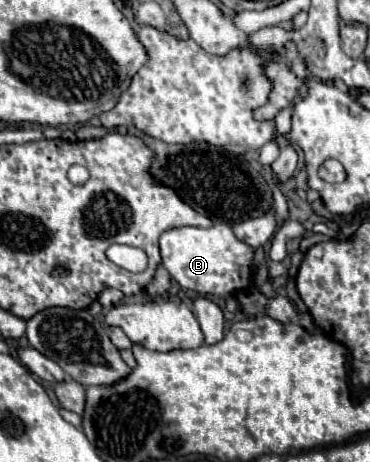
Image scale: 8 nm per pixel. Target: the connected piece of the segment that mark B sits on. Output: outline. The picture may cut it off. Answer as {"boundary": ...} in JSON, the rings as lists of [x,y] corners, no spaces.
{"boundary":[[[213,224],[211,228],[173,228],[161,234],[161,264],[171,278],[185,290],[199,294],[227,296],[245,290],[251,284],[253,248],[241,242],[227,224]]]}

